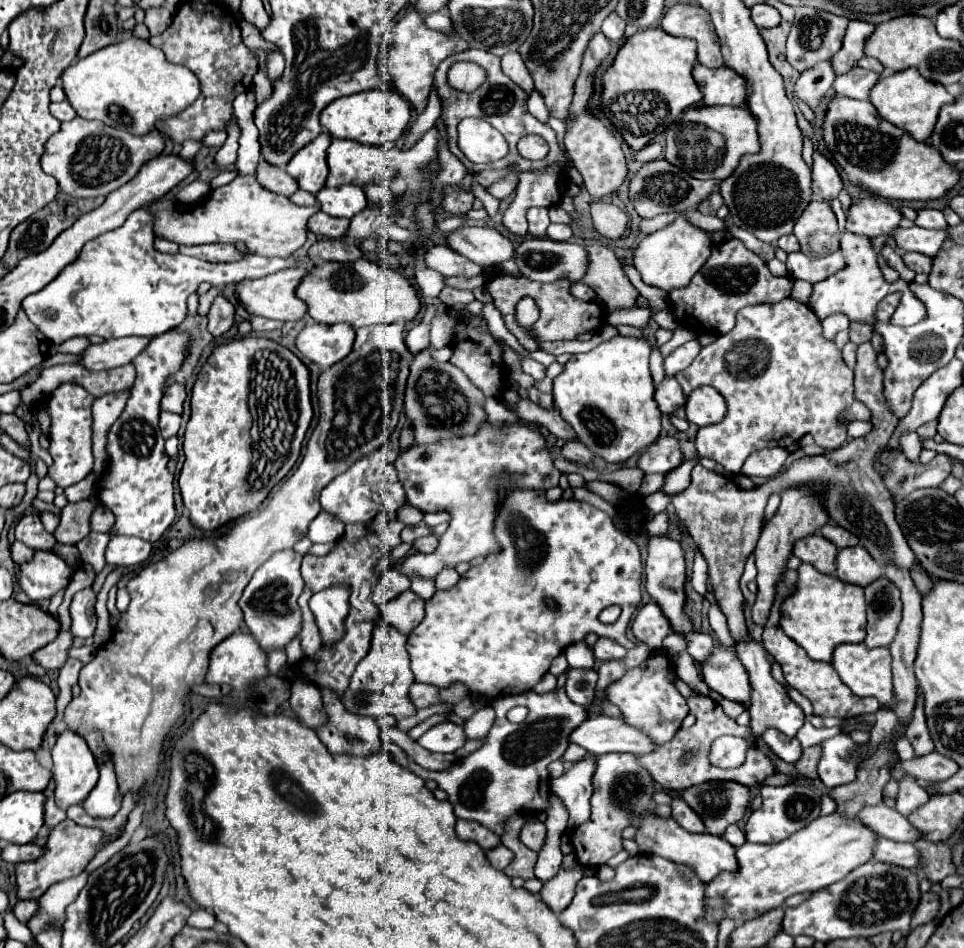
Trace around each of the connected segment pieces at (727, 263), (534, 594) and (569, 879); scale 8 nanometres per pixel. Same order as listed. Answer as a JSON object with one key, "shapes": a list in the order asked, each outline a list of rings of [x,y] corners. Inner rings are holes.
{"shapes":[[[[730,239],[722,245],[714,245],[710,259],[700,267],[696,277],[684,289],[672,289],[670,311],[678,321],[698,321],[700,329],[708,333],[728,333],[736,323],[736,313],[746,305],[778,303],[788,299],[794,281],[790,277],[774,277],[766,263],[748,251],[740,239]]],[[[514,489],[514,491],[500,491],[500,493],[502,493],[500,509],[498,509],[496,521],[494,521],[494,537],[496,537],[496,541],[500,545],[500,551],[486,555],[484,563],[478,565],[478,567],[472,567],[464,577],[460,577],[456,587],[452,587],[448,591],[436,591],[436,595],[430,601],[426,601],[426,617],[424,617],[424,621],[410,633],[408,643],[406,643],[406,649],[408,649],[410,659],[412,659],[412,671],[416,675],[416,681],[430,683],[430,685],[436,685],[436,687],[448,687],[448,685],[460,681],[460,683],[464,683],[470,689],[470,693],[480,695],[480,697],[486,695],[488,699],[496,699],[498,695],[504,695],[504,693],[530,691],[544,677],[544,673],[550,669],[552,659],[556,655],[560,655],[562,649],[566,649],[568,645],[572,645],[576,641],[582,641],[588,633],[596,633],[600,637],[610,637],[610,639],[618,641],[620,645],[624,645],[626,649],[630,649],[632,641],[628,641],[626,629],[628,620],[630,622],[632,615],[634,615],[642,601],[640,585],[642,585],[644,572],[643,564],[640,563],[640,549],[634,543],[634,539],[630,535],[626,535],[624,531],[620,531],[604,511],[592,507],[590,503],[578,501],[578,499],[548,501],[544,489],[540,489],[540,491]],[[544,599],[554,599],[558,603],[558,609],[550,611],[546,607]],[[610,605],[618,605],[621,609],[621,615],[617,622],[606,624],[598,621],[600,611],[610,607]]],[[[574,865],[574,867],[562,867],[560,873],[556,873],[556,877],[552,877],[550,881],[544,883],[540,897],[544,899],[544,903],[554,911],[560,913],[564,907],[570,905],[572,897],[574,897],[574,885],[584,877],[584,869],[582,865]]]]}

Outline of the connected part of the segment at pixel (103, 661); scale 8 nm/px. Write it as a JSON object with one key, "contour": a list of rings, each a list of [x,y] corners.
{"contour":[[[392,323],[392,325],[372,325],[372,327],[368,325],[368,329],[358,329],[358,331],[356,331],[356,343],[354,343],[352,353],[350,353],[348,357],[344,357],[344,361],[338,361],[336,365],[332,365],[328,371],[324,371],[324,373],[320,375],[320,379],[318,379],[318,389],[316,389],[318,405],[320,405],[318,427],[312,431],[312,435],[310,435],[310,439],[308,439],[308,445],[306,445],[306,453],[304,453],[300,465],[296,467],[296,471],[294,471],[294,473],[292,473],[292,475],[290,475],[290,477],[288,477],[276,491],[270,493],[270,497],[262,503],[262,507],[260,507],[258,513],[250,513],[250,515],[244,515],[244,517],[236,519],[236,521],[232,523],[232,527],[230,527],[230,533],[226,533],[224,537],[204,539],[204,541],[202,541],[202,539],[192,539],[192,541],[184,543],[180,549],[172,551],[172,553],[170,553],[168,557],[164,557],[162,561],[144,567],[144,569],[142,569],[142,571],[128,583],[126,589],[128,589],[128,593],[130,593],[130,597],[132,597],[132,599],[130,599],[130,605],[128,605],[128,609],[124,611],[124,615],[120,617],[120,623],[118,623],[116,629],[114,629],[114,637],[100,649],[100,655],[96,655],[94,661],[90,661],[88,665],[82,667],[82,671],[80,671],[80,687],[82,687],[82,693],[80,693],[78,697],[74,697],[74,699],[68,703],[66,711],[64,711],[64,723],[66,723],[66,727],[72,727],[72,729],[80,731],[80,717],[84,717],[84,721],[88,721],[88,723],[84,725],[84,733],[80,733],[80,735],[86,739],[86,743],[88,743],[90,749],[94,751],[94,757],[96,757],[96,759],[100,759],[100,757],[104,757],[104,755],[112,757],[112,765],[114,765],[116,775],[118,775],[118,781],[120,781],[120,797],[124,797],[126,793],[132,793],[132,795],[136,797],[136,801],[138,801],[140,791],[146,789],[146,787],[150,787],[150,785],[156,781],[156,777],[158,777],[158,769],[160,769],[160,761],[162,761],[162,759],[160,759],[160,755],[162,755],[162,743],[164,743],[164,739],[170,735],[170,731],[180,723],[180,719],[182,719],[182,715],[184,715],[184,699],[188,697],[190,689],[192,689],[194,685],[204,683],[204,675],[206,675],[206,671],[208,671],[208,663],[210,663],[210,651],[212,651],[220,641],[224,641],[226,637],[230,637],[232,633],[236,633],[236,631],[240,629],[240,623],[242,623],[242,611],[240,611],[240,607],[238,607],[238,599],[240,599],[244,587],[248,585],[248,581],[252,579],[254,571],[256,571],[264,561],[268,561],[268,557],[272,557],[272,553],[294,547],[294,543],[296,543],[298,539],[302,539],[302,537],[308,533],[308,525],[310,525],[310,521],[320,513],[320,501],[318,501],[320,491],[322,491],[334,477],[338,477],[340,473],[344,473],[344,471],[350,467],[350,463],[356,463],[360,457],[364,457],[364,455],[368,455],[368,453],[380,449],[380,447],[388,441],[392,429],[396,429],[398,417],[400,417],[400,413],[402,413],[404,387],[406,387],[406,379],[408,379],[408,369],[410,369],[410,363],[412,363],[412,359],[414,359],[414,357],[410,355],[410,351],[406,349],[406,343],[404,343],[402,333],[404,333],[404,325],[402,325],[402,323]]]}

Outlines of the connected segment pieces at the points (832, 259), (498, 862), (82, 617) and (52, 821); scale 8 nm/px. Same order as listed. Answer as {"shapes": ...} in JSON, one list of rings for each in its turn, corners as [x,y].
{"shapes":[[[[840,251],[826,257],[806,257],[804,253],[790,253],[786,267],[792,279],[804,279],[808,283],[816,283],[836,273],[836,269],[842,269],[844,255]]],[[[498,845],[498,847],[490,849],[490,851],[486,853],[486,857],[488,857],[488,861],[490,861],[492,867],[496,867],[496,869],[506,869],[506,867],[512,863],[514,853],[512,853],[508,847]]],[[[86,587],[82,591],[78,591],[72,599],[70,605],[70,615],[72,615],[72,635],[74,637],[92,637],[96,631],[96,613],[94,613],[94,605],[96,605],[96,593],[92,587]]],[[[54,787],[44,789],[46,795],[46,803],[44,803],[44,829],[52,831],[56,823],[60,823],[62,819],[66,819],[66,811],[60,809],[54,801]]]]}

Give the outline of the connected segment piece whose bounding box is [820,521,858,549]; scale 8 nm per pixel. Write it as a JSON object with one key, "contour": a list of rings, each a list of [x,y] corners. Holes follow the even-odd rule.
{"contour":[[[828,521],[822,529],[820,529],[820,533],[828,539],[828,541],[832,541],[838,549],[844,549],[846,545],[858,545],[858,537],[856,535],[852,535],[852,533],[848,533],[844,527],[840,527],[840,525],[836,525],[834,521]],[[846,539],[848,539],[848,543],[846,543]]]}

